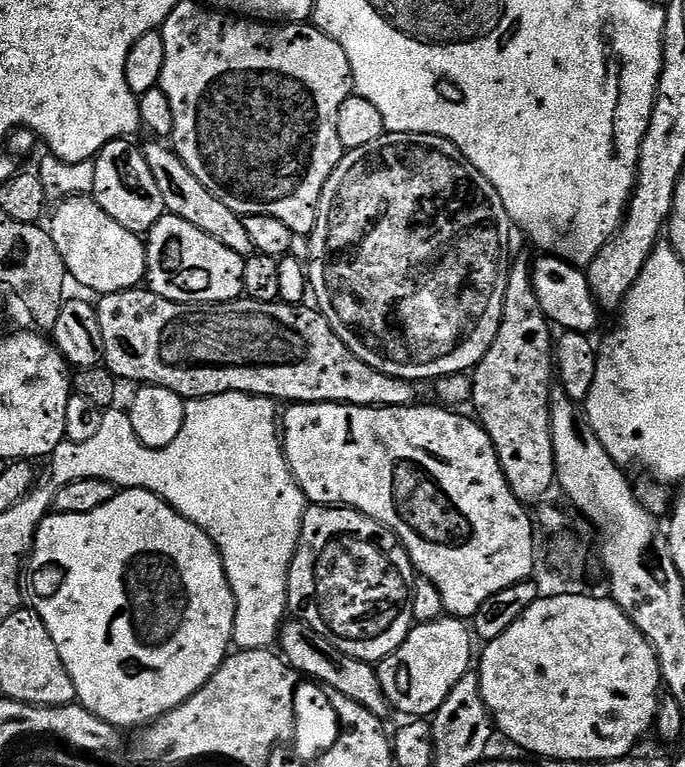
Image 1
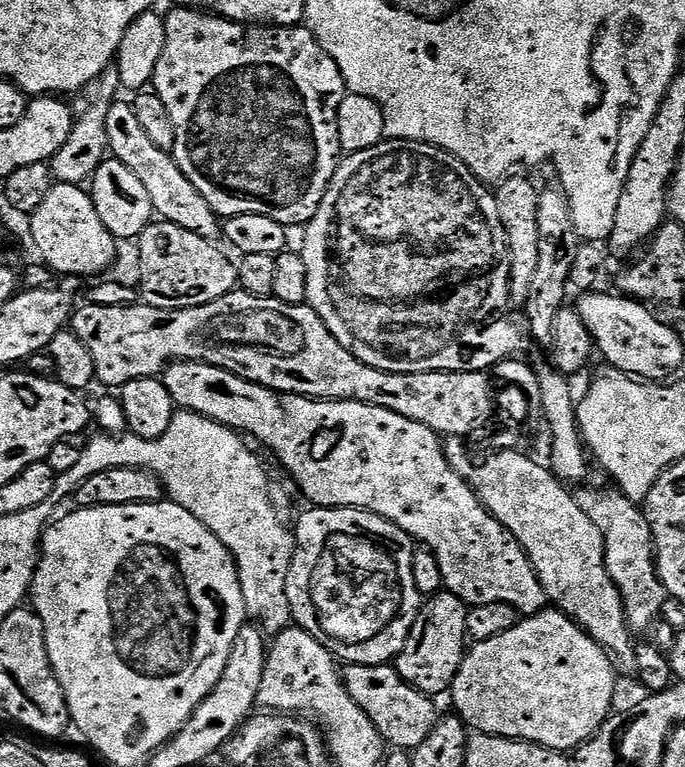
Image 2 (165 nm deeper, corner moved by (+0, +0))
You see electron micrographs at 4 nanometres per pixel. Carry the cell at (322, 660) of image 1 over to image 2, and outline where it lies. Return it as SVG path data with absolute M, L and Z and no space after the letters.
M391 663L387 664L350 664L343 669L344 685L350 690L350 698L366 710L366 718L374 722L378 734L382 734L385 745L396 750L415 750L430 738L438 713L433 697L410 686L398 674Z

